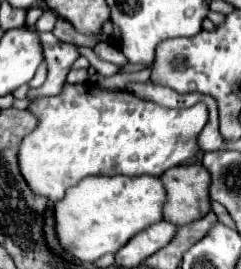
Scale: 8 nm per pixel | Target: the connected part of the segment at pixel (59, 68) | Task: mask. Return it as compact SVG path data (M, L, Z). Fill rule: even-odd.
M34 26L32 30L40 36L40 46L44 48L44 60L48 62L48 78L40 88L32 88L28 92L28 100L56 96L62 90L62 84L66 80L72 62L80 56L78 48L74 44L60 42L52 32L38 32Z

